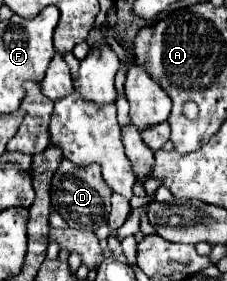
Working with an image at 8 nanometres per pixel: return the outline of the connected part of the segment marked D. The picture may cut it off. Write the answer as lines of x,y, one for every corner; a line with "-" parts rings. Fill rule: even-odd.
62,159
58,171
52,179
52,209
68,223
68,225
80,225
86,229
96,229
100,225
106,225
106,217
110,215
110,197
112,189
106,185
100,173
100,165
90,163
88,167
76,167
68,159

